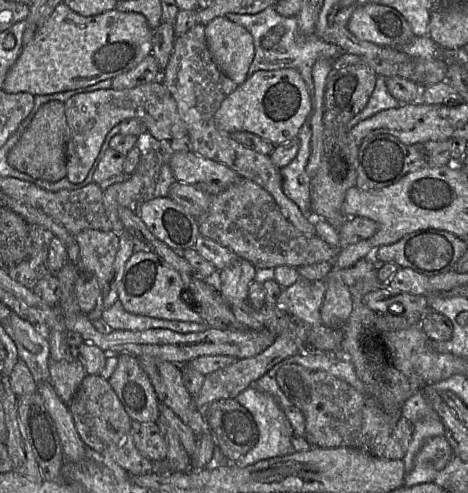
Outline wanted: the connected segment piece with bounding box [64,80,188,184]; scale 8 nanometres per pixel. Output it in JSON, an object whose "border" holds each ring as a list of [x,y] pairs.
{"border":[[[160,80],[123,90],[110,88],[83,92],[72,96],[64,104],[67,120],[66,177],[74,184],[86,179],[107,134],[123,121],[132,118],[141,120],[152,142],[169,142],[188,135],[175,99]]]}

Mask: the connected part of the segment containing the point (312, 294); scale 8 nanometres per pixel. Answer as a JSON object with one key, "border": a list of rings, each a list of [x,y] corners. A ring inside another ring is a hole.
{"border":[[[300,277],[293,285],[285,287],[276,302],[294,320],[306,322],[311,329],[321,323],[321,307],[326,293],[324,281]]]}

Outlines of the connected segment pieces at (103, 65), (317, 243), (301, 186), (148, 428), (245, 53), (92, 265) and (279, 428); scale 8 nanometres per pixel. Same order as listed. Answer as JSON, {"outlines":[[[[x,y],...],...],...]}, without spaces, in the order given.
{"outlines":[[[[61,1],[49,18],[37,27],[33,39],[22,50],[11,66],[1,90],[7,93],[26,92],[32,95],[54,94],[87,87],[113,79],[138,65],[152,50],[153,31],[144,15],[138,12],[109,10],[94,16],[82,16]]],[[[240,177],[224,191],[211,195],[207,211],[196,217],[202,236],[229,248],[262,273],[278,266],[299,268],[319,262],[333,262],[343,247],[331,246],[318,236],[297,230],[284,216],[273,197],[255,182]]],[[[310,118],[300,128],[297,139],[299,150],[296,157],[286,166],[280,168],[284,194],[300,209],[301,213],[312,224],[316,215],[311,209],[310,179],[306,174],[306,166],[311,151]]],[[[156,422],[132,423],[131,433],[139,452],[152,461],[163,461],[167,455],[167,441]]],[[[221,16],[205,24],[205,38],[217,67],[237,85],[242,84],[254,57],[249,31]]],[[[87,229],[76,234],[75,239],[80,247],[80,258],[76,267],[80,273],[91,273],[97,278],[101,286],[101,295],[94,310],[103,311],[103,289],[108,287],[112,278],[119,248],[119,235],[113,231]]],[[[249,386],[239,393],[235,400],[251,413],[259,430],[256,445],[245,455],[241,456],[235,464],[239,467],[246,467],[261,460],[285,456],[295,452],[291,443],[294,429],[284,411],[271,394],[254,386]]]]}

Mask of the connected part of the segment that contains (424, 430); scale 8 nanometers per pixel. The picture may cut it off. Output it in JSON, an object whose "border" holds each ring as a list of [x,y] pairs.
{"border":[[[422,392],[414,394],[403,404],[402,415],[409,419],[414,427],[413,436],[402,458],[406,475],[413,470],[415,457],[422,447],[430,439],[443,436],[445,426]]]}

